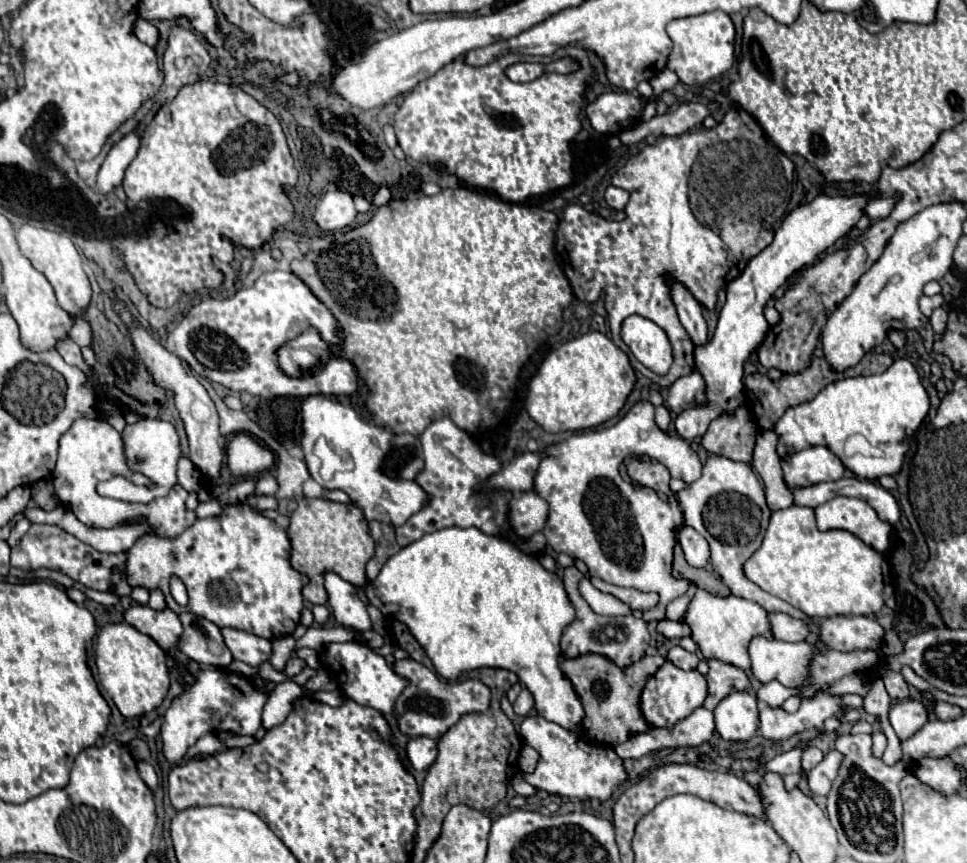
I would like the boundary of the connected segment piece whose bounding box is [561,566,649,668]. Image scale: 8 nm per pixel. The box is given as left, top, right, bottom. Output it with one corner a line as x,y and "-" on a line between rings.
575,566
565,568
565,590
567,596
571,600
571,604
575,606
575,620
563,630
561,636
561,654
565,658
577,658
583,654
603,654
605,658
609,658
611,662
615,662
619,668
627,668
633,662
641,660
641,656
645,654
645,648
649,644
649,630
647,624
641,618
635,616
619,616
619,618
609,618
609,616
599,616
595,614
587,602
583,600
583,596
579,594
579,570

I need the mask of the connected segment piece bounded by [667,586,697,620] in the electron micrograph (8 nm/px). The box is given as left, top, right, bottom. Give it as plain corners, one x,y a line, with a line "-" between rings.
691,586
687,594
683,594
681,598
673,600
673,602
667,606
667,620
681,620
681,618
683,618
685,610
687,610
687,606
689,606
689,600
695,596
695,590
697,590
697,588

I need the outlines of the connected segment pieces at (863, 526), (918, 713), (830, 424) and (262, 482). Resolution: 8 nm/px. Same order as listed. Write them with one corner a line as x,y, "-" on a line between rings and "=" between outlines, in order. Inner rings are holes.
835,496
815,508
815,516
821,530
849,530
881,554
893,544
893,528
879,520
877,512
865,500
=
905,700
891,706
887,718
897,736
905,740
927,722
927,706
921,700
=
901,358
895,360
883,374
837,380
823,388
811,402
787,408
787,412
775,424
775,432
779,434
777,454
785,456
787,452
797,452
809,446
825,446
843,462
845,468
849,468
859,478
877,480
885,474
895,476
901,470
909,448
905,438
915,434
927,412
929,396
919,380
919,374
909,360
-
853,434
865,436
873,448
881,450
881,456
847,458
843,454
843,444
=
269,476
269,478
259,478
257,480
257,490
255,490
255,494
269,494
269,496
273,496
275,492
277,492
277,488
279,488
279,484
277,484
277,480
275,480
275,476

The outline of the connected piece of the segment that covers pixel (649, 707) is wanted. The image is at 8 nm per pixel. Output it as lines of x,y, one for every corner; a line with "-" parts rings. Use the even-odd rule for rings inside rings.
665,662
645,684
641,696
641,710
649,724
657,728
671,728
679,720
687,718
695,708
703,704
707,696
707,682
697,670
681,670
675,668
671,662

